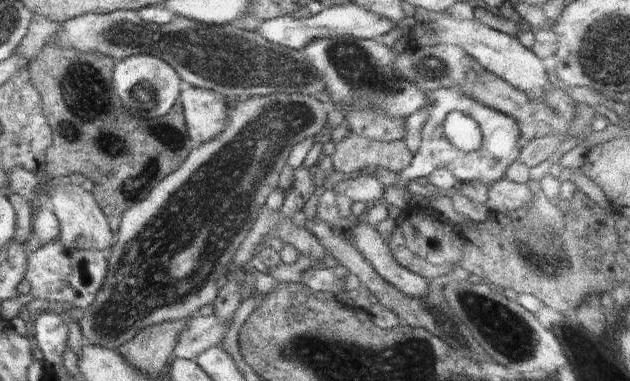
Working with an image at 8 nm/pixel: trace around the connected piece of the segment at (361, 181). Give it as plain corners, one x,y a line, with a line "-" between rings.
360,175
357,178
338,178
331,183
333,189
345,195
353,203
363,202
369,204
381,200
386,187
373,175

